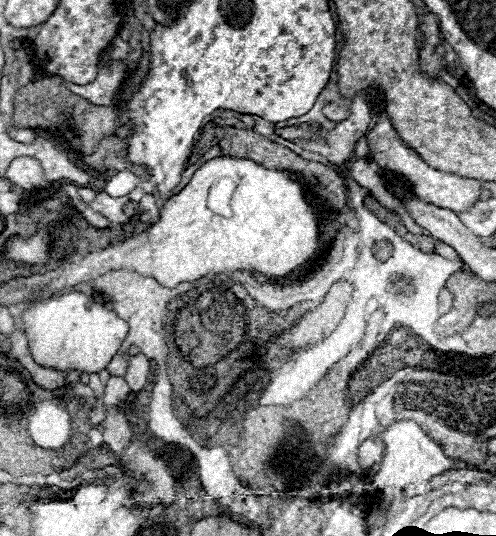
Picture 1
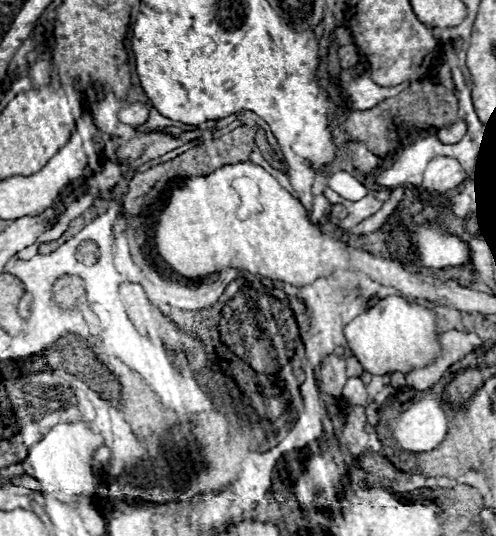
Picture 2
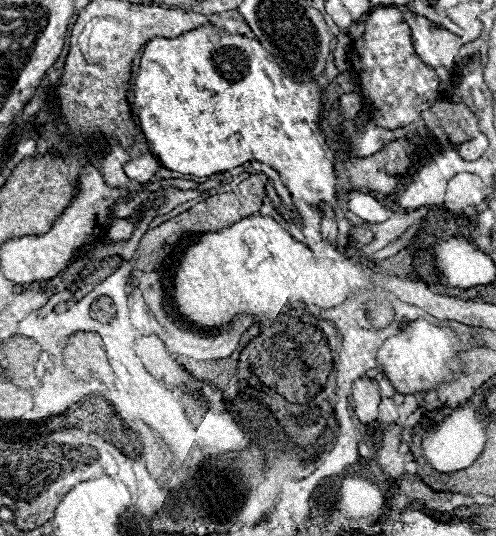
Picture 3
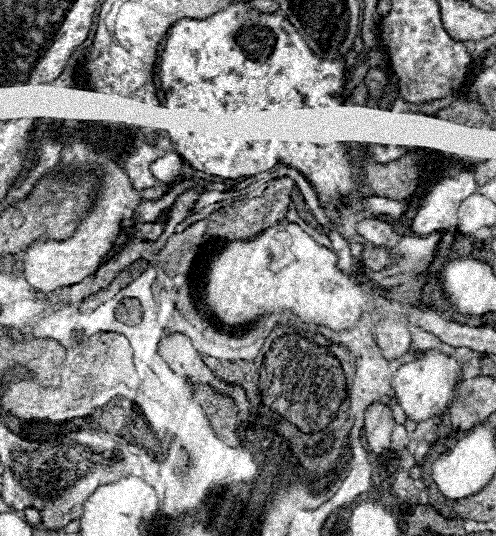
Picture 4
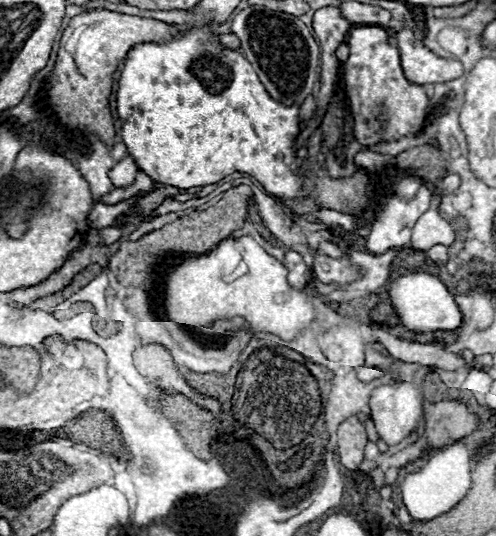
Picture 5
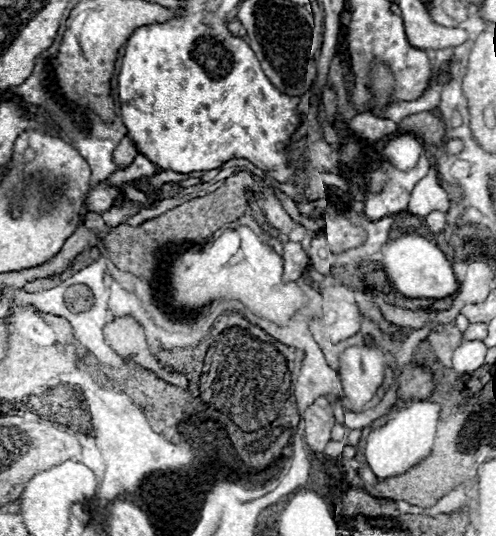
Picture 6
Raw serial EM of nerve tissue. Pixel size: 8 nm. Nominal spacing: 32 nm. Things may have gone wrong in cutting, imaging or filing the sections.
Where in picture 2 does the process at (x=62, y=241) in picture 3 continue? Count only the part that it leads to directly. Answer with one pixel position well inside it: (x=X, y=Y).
(x=17, y=196)

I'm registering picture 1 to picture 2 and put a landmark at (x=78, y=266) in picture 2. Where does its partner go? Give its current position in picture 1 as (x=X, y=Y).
(x=392, y=262)

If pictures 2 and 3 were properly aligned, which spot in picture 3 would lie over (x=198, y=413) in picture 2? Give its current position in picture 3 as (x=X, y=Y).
(x=232, y=443)

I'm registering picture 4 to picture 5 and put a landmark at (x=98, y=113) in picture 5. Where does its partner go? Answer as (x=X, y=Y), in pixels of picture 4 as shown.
(x=141, y=85)

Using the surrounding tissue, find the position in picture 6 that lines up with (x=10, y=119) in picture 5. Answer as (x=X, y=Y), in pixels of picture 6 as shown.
(x=11, y=100)

